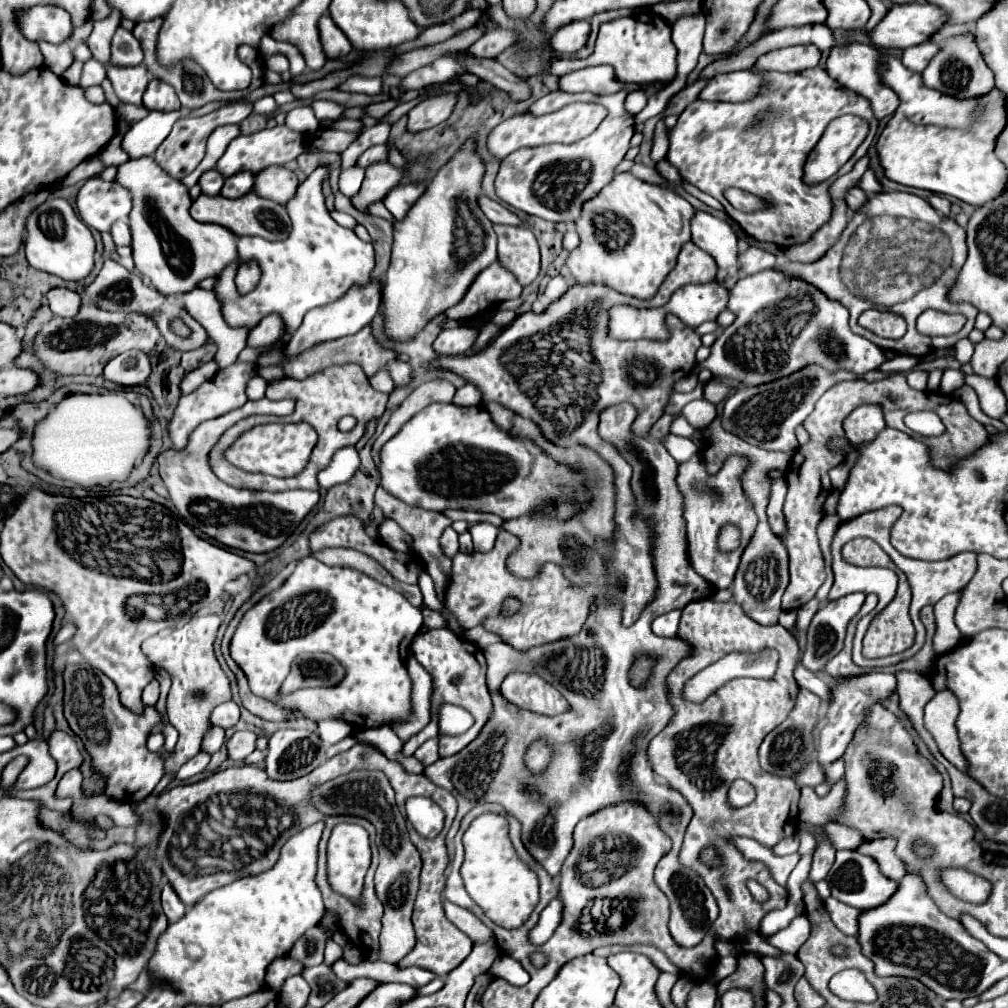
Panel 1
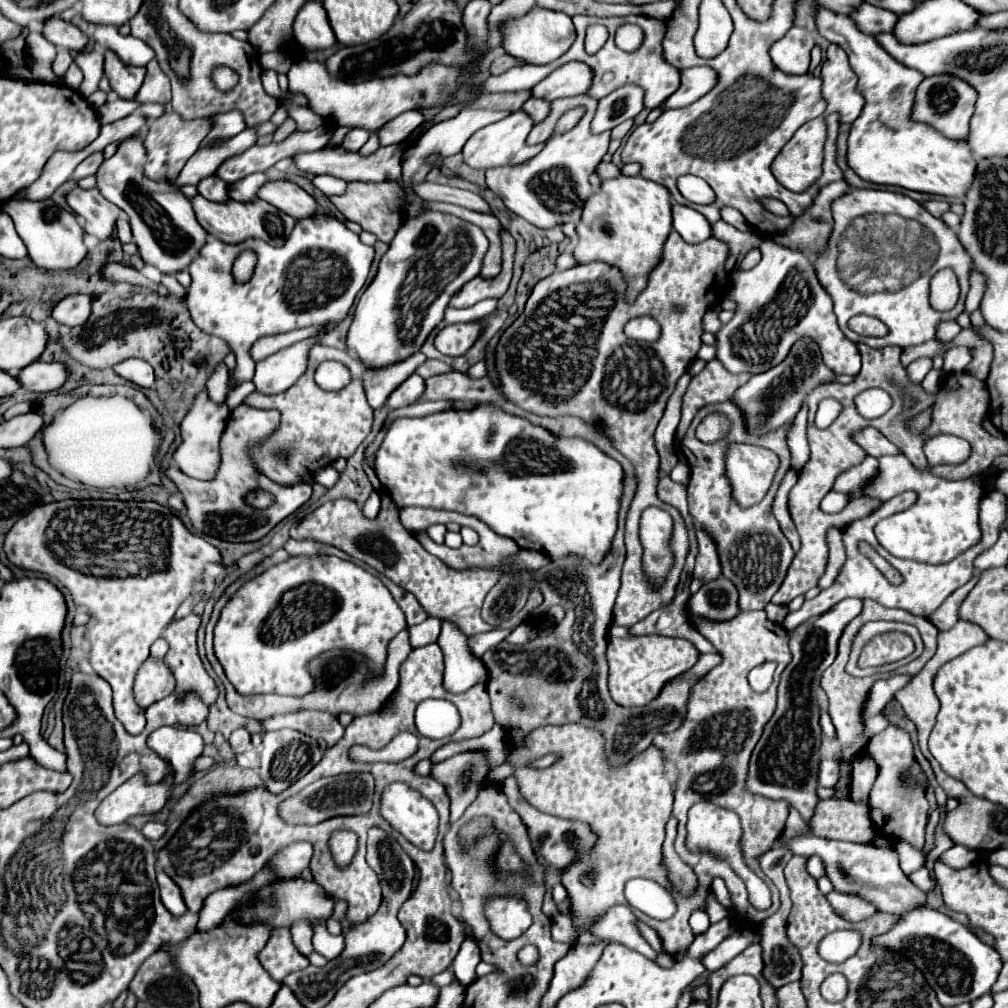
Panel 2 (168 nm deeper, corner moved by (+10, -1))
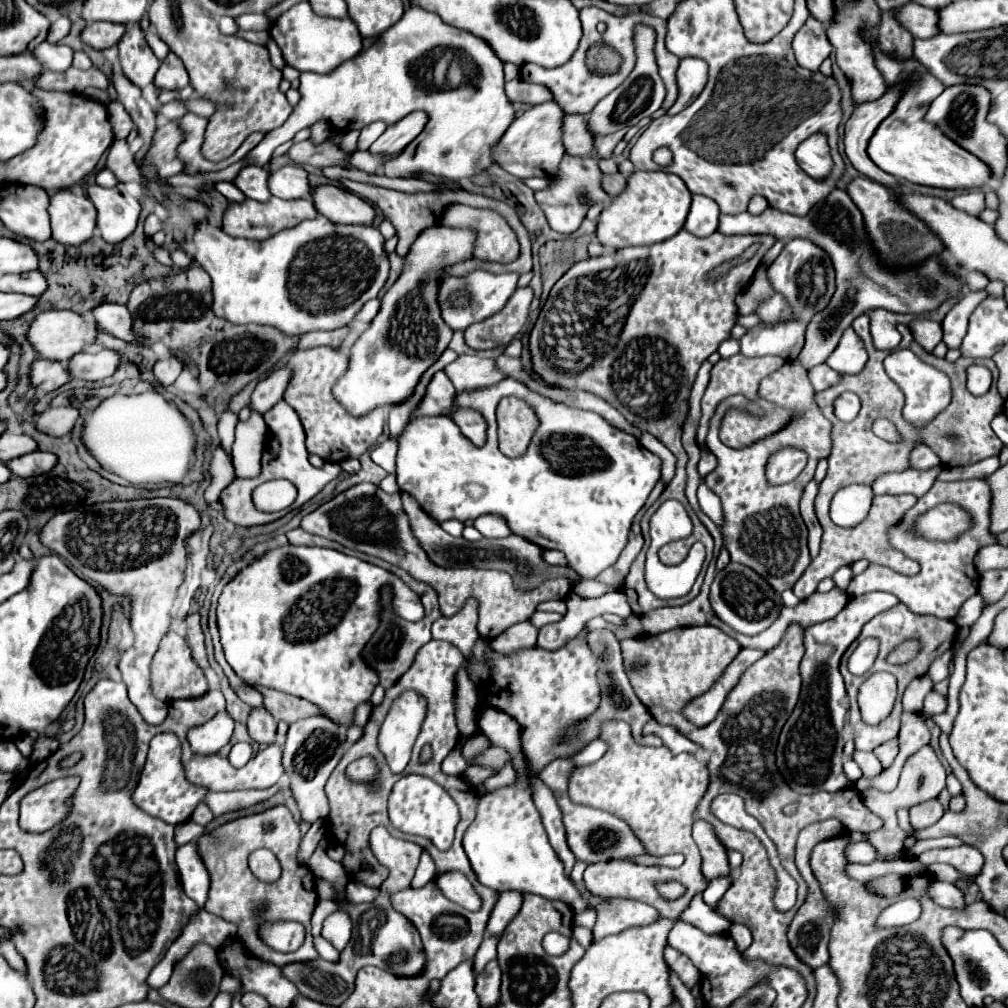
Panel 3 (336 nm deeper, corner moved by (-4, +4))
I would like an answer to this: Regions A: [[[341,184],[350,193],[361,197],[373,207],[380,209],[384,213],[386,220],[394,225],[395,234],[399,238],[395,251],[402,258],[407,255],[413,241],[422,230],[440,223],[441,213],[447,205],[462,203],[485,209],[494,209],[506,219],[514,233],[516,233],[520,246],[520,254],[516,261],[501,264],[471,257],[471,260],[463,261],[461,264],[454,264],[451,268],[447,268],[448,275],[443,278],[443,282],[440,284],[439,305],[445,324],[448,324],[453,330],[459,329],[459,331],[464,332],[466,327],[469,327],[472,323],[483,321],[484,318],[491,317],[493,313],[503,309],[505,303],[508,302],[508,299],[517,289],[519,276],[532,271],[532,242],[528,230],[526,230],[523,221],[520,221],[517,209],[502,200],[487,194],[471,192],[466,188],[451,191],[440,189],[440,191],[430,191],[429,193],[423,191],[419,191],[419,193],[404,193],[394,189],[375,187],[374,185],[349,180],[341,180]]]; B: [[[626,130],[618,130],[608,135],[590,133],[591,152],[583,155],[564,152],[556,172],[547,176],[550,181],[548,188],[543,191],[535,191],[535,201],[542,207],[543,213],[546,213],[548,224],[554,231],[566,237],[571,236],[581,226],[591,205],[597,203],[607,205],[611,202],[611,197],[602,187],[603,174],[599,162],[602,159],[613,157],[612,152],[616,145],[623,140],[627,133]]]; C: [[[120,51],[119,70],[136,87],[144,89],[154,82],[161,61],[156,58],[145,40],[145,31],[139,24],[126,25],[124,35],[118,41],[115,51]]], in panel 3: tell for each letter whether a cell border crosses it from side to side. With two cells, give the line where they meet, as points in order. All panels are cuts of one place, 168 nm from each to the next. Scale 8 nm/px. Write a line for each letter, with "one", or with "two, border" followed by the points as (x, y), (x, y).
A: two, border (448, 275), (460, 277), (478, 269), (494, 274), (514, 272), (518, 276)
B: one
C: one

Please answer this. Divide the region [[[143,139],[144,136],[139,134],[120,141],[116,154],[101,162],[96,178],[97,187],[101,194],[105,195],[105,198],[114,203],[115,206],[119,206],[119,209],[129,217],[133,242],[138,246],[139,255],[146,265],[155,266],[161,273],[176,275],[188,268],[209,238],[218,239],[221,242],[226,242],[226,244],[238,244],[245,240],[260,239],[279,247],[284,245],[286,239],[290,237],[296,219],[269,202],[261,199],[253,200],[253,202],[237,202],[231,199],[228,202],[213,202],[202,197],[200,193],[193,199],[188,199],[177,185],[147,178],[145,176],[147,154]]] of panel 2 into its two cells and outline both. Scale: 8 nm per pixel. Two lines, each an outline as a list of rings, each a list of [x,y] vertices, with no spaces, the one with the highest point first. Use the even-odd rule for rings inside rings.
[[[139,134],[120,141],[116,154],[101,162],[96,174],[97,187],[106,199],[114,203],[115,206],[119,206],[119,209],[129,217],[133,242],[138,246],[139,255],[144,260],[143,262],[146,265],[155,266],[161,273],[176,275],[188,268],[210,236],[206,233],[204,227],[198,223],[191,199],[186,198],[177,185],[154,181],[145,176],[147,154],[143,139],[144,136]]]
[[[199,193],[191,201],[198,223],[204,227],[210,238],[226,242],[226,244],[238,244],[245,240],[260,239],[279,247],[284,245],[286,239],[290,237],[296,224],[294,217],[261,199],[253,200],[253,202],[237,202],[231,199],[228,202],[213,202],[202,197]]]

